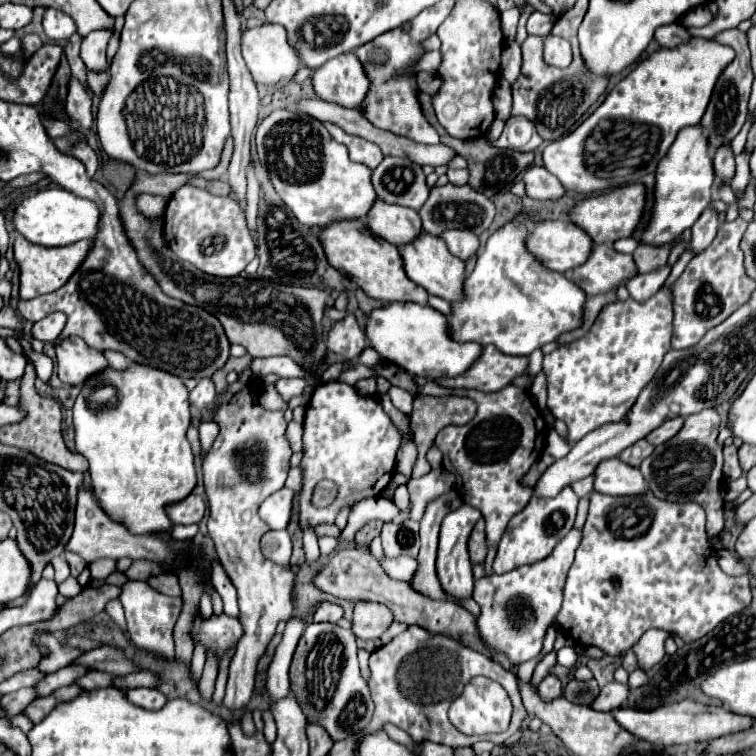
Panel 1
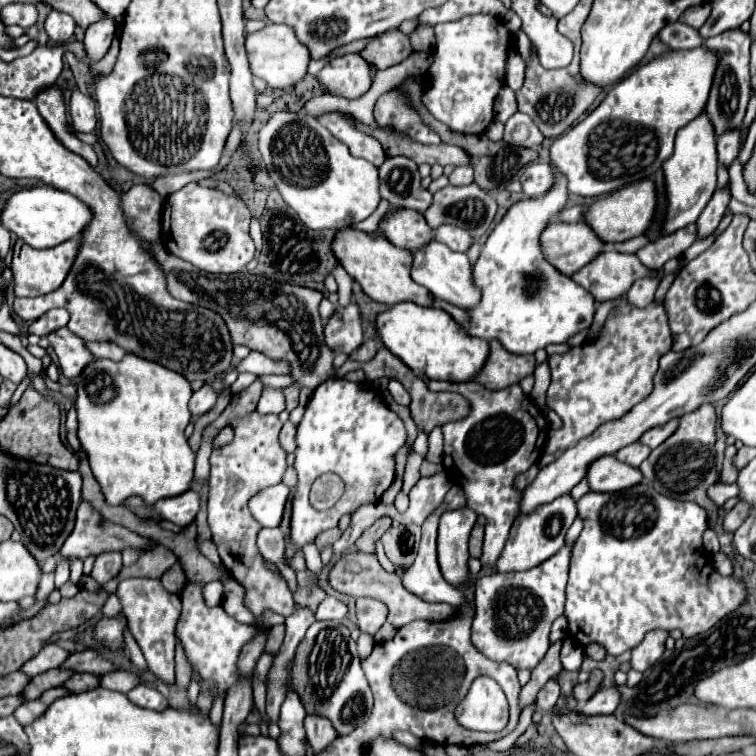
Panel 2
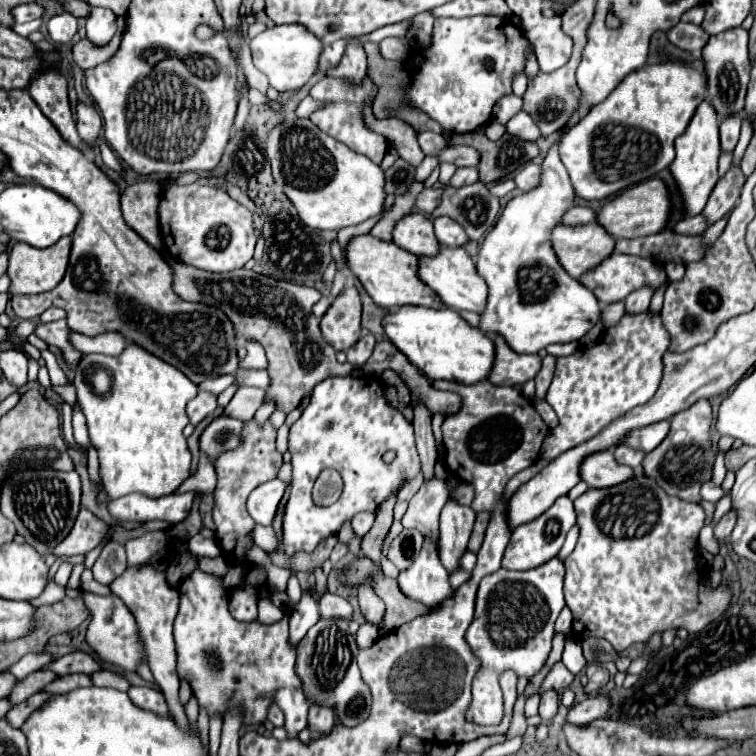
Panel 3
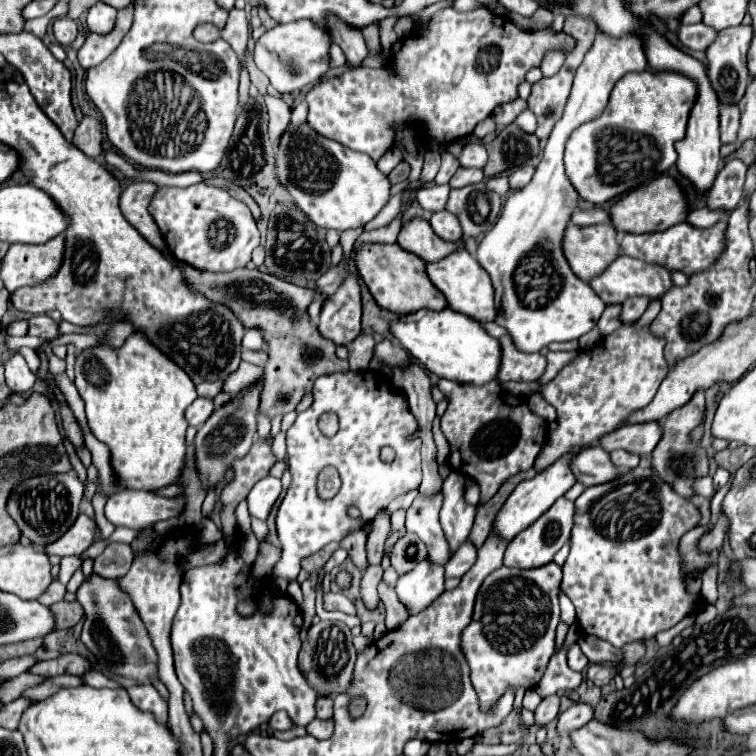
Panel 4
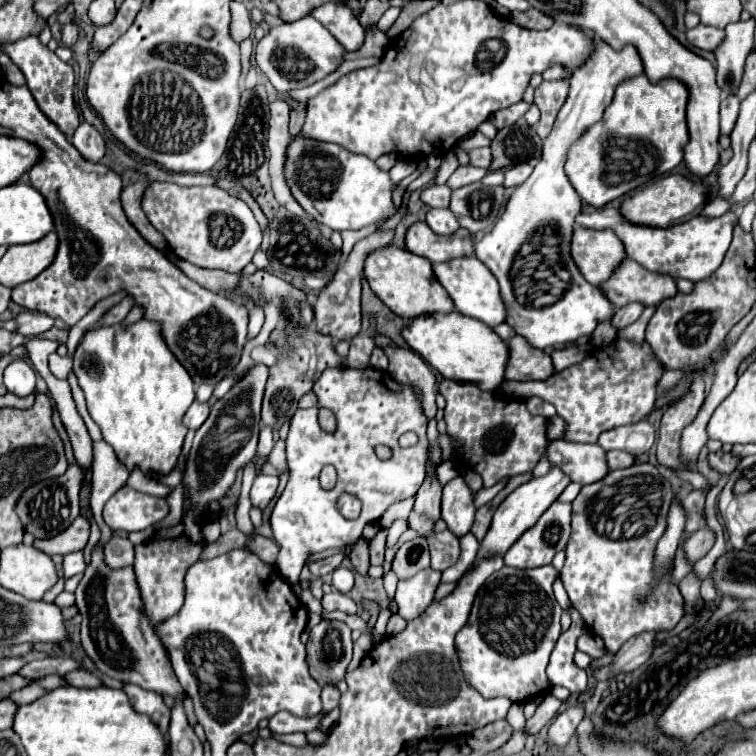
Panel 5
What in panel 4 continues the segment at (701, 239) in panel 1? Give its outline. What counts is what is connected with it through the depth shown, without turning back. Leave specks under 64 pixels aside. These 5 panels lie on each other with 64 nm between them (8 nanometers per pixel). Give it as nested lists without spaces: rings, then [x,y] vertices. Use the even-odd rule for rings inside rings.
[[[730,160],[718,172],[718,178],[708,194],[706,206],[710,210],[734,210],[742,200],[746,180],[746,166],[740,160]]]

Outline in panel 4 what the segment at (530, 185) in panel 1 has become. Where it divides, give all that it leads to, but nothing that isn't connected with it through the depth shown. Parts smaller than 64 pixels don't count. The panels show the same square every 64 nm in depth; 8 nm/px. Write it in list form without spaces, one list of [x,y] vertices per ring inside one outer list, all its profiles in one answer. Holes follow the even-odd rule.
[[[522,166],[522,168],[518,168],[516,172],[512,172],[512,176],[510,176],[510,186],[512,186],[512,190],[520,190],[520,188],[524,188],[530,180],[532,180],[532,174],[534,174],[534,166]]]

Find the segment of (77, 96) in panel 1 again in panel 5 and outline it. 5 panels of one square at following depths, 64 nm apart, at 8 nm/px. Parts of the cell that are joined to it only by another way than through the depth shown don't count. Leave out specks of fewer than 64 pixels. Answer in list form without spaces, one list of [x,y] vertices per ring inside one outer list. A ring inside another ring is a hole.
[[[82,122],[74,136],[72,136],[72,144],[76,146],[76,150],[92,160],[92,162],[100,162],[100,158],[104,156],[104,140],[102,140],[102,134],[96,130],[96,126],[88,124],[88,122]]]

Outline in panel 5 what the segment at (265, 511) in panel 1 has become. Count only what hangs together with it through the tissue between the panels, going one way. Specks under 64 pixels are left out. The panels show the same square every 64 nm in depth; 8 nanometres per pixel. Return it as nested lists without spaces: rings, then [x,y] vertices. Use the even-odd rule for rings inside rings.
[[[264,474],[256,476],[252,490],[250,490],[252,508],[258,508],[260,512],[264,512],[264,508],[276,496],[276,490],[278,490],[278,478],[276,476],[264,476]]]

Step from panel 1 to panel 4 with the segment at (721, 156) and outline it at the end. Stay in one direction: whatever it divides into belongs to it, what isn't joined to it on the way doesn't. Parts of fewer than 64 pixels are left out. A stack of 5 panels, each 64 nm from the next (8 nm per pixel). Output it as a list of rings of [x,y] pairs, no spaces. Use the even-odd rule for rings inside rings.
[[[720,106],[720,136],[722,144],[734,144],[740,128],[738,106]]]

